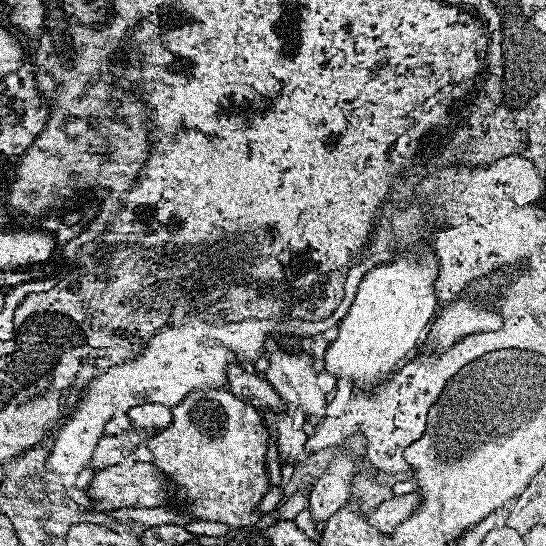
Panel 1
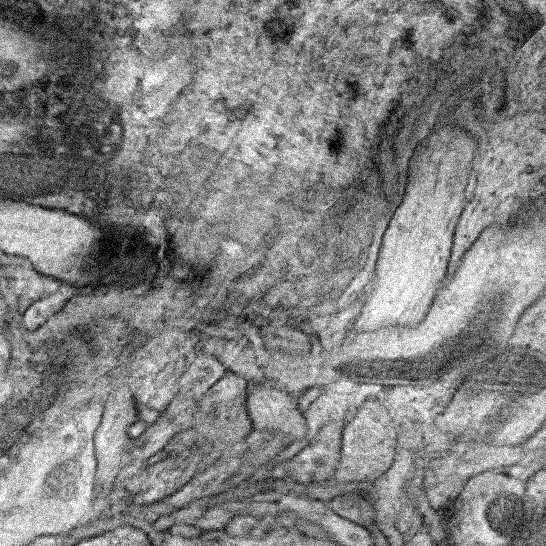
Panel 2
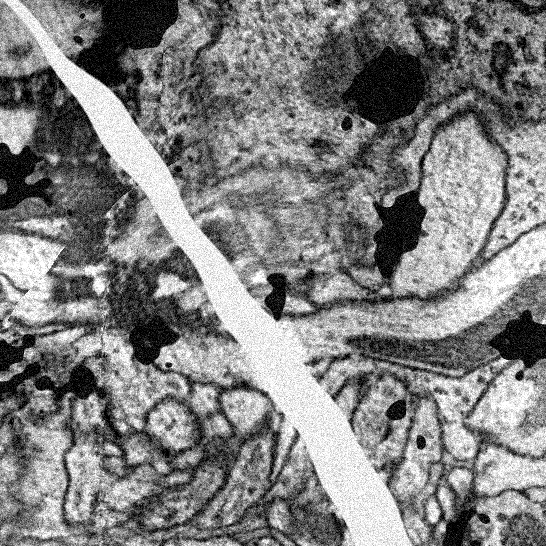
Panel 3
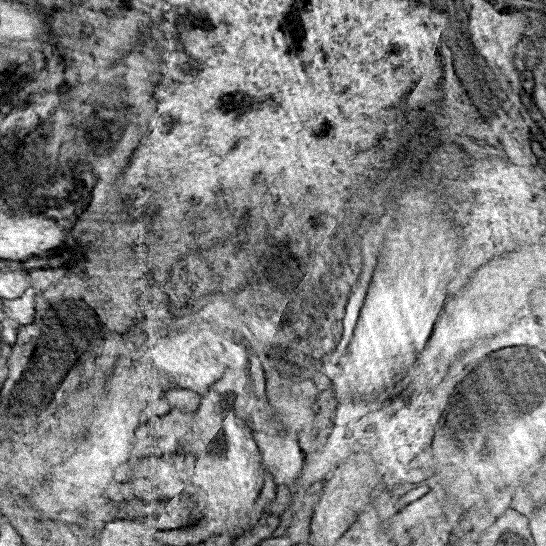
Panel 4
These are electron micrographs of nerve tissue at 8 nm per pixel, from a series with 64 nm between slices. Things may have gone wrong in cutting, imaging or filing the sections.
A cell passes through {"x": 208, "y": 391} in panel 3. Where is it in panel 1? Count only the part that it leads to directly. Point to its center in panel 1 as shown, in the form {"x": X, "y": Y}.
{"x": 217, "y": 457}

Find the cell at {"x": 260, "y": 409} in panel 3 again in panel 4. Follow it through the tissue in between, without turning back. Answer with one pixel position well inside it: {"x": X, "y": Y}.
{"x": 280, "y": 456}

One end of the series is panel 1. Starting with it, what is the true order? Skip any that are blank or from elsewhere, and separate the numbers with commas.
1, 4, 2, 3

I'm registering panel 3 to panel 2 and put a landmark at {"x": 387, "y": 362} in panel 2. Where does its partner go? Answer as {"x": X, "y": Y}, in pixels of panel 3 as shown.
{"x": 408, "y": 341}

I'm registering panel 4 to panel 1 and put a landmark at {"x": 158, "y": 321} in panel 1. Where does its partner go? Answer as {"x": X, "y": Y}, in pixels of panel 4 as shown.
{"x": 160, "y": 310}

